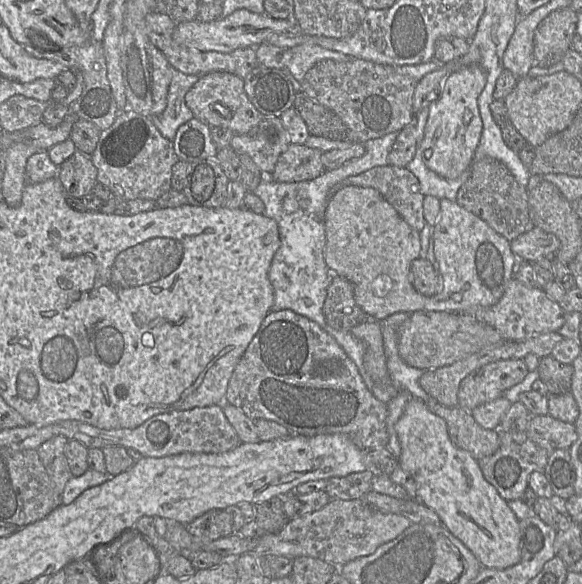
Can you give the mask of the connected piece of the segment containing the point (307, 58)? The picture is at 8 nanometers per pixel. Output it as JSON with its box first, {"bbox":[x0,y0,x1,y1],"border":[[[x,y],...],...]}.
{"bbox":[286,44,354,83],"border":[[[303,44],[287,50],[291,51],[292,58],[289,60],[286,68],[288,68],[299,83],[303,80],[307,71],[320,60],[333,59],[335,61],[347,61],[354,58],[319,45]]]}

